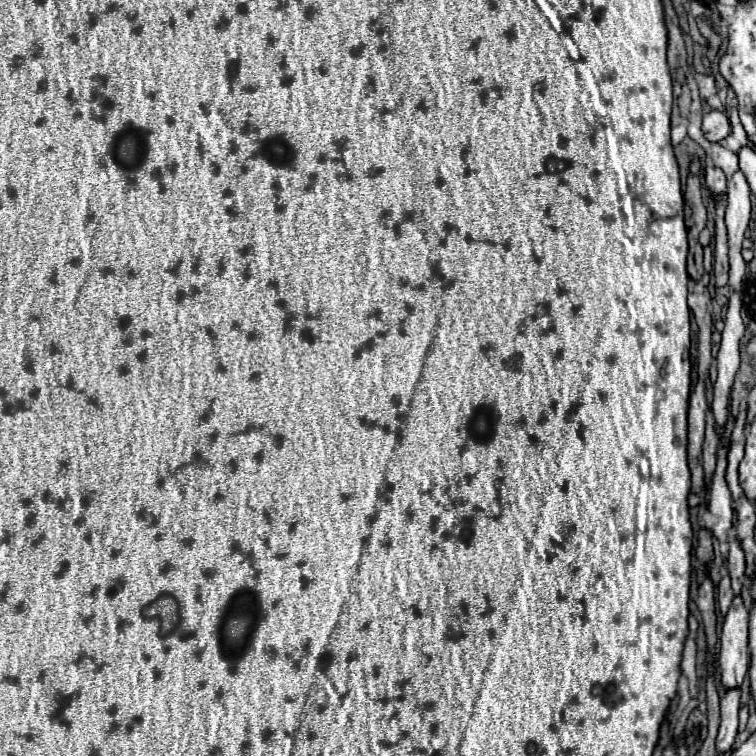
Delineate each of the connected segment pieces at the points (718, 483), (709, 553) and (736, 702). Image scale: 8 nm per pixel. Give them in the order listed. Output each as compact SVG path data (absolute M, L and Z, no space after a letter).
M726 445L718 447L718 465L708 493L708 501L710 501L708 509L716 517L716 523L712 525L712 533L718 537L720 543L728 539L728 529L732 527L732 515L734 515L730 489L724 481L724 469L726 469Z
M702 529L702 531L698 533L696 557L706 565L706 569L710 567L712 557L714 557L714 547L712 547L712 537L710 537L710 531L708 531L708 529Z
M740 689L726 691L720 701L720 727L716 737L716 753L722 755L732 749L738 733L738 709L740 709Z

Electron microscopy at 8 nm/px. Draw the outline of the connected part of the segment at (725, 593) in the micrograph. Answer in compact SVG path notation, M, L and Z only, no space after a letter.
M722 575L720 583L718 583L718 607L720 607L720 615L722 617L726 615L732 599L734 599L734 593L730 589L730 577L728 575Z

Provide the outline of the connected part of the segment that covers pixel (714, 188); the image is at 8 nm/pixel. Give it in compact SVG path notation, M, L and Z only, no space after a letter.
M714 165L706 167L706 185L712 193L724 193L726 191L726 175L722 175L720 167L714 167Z

